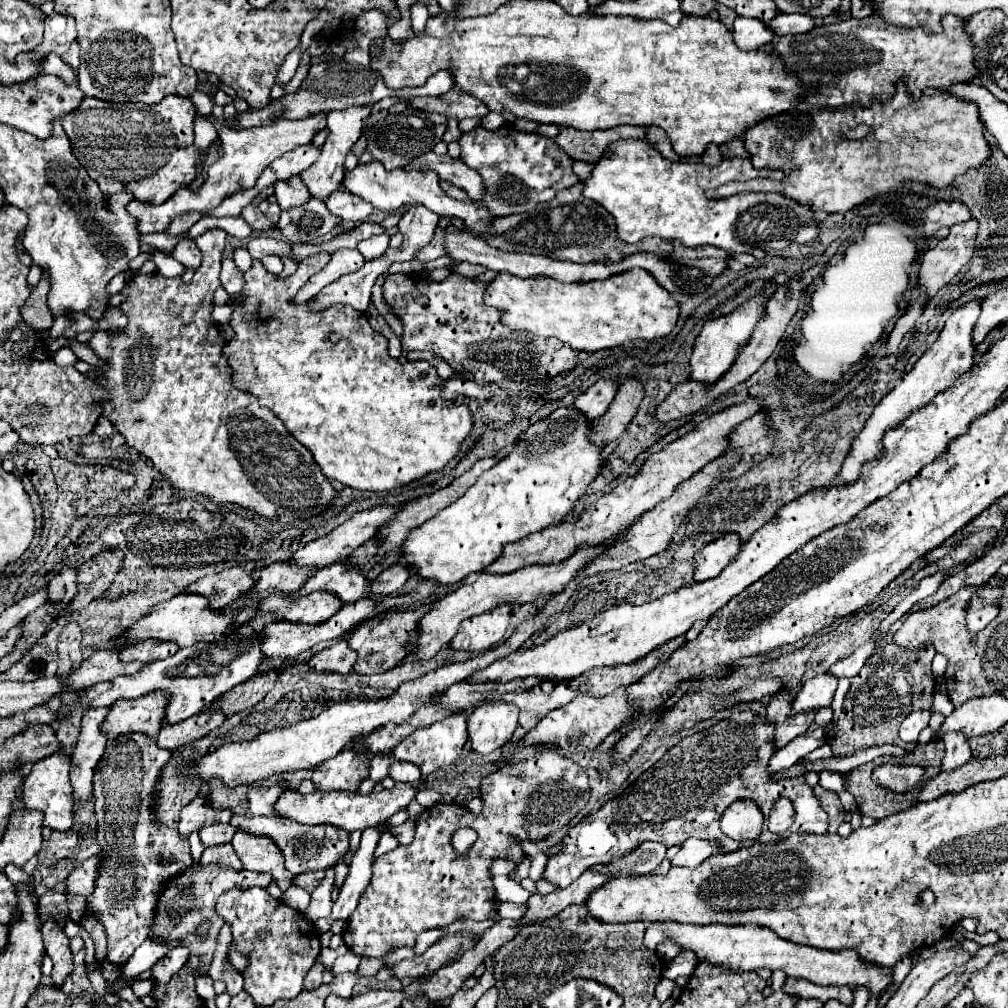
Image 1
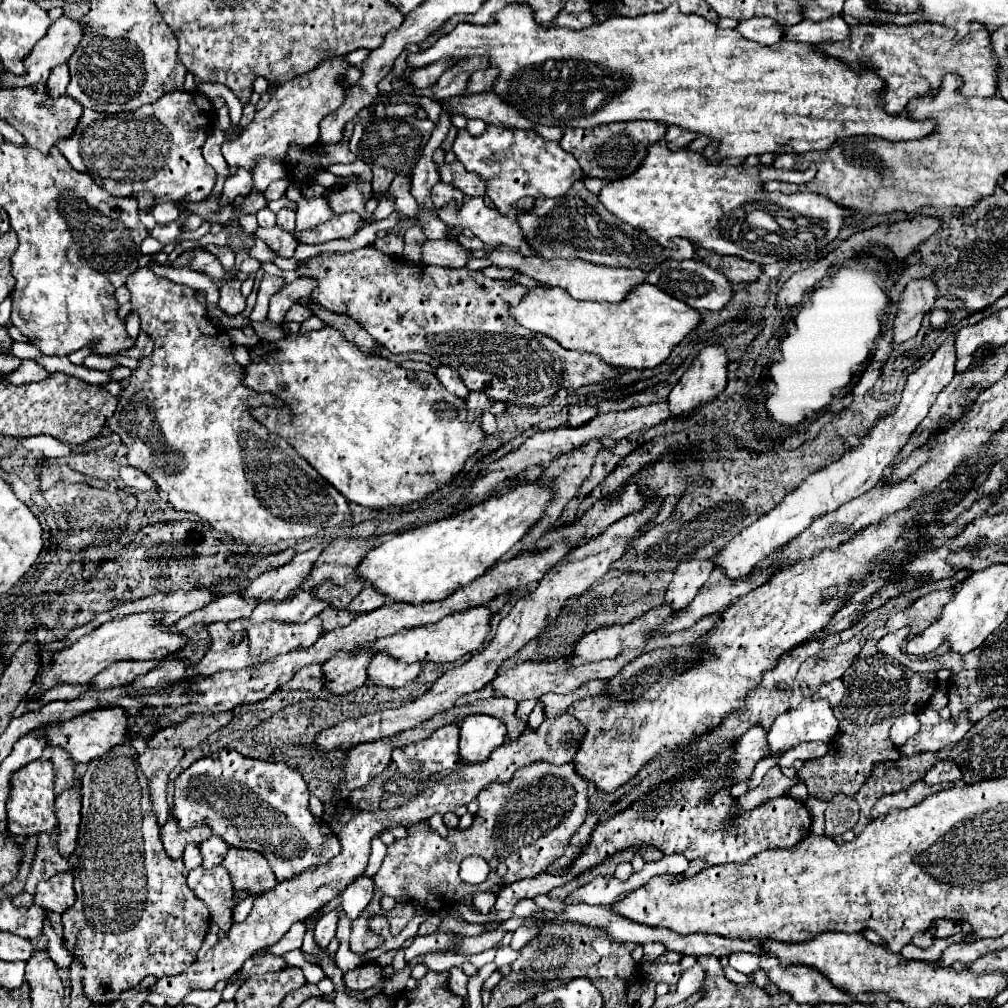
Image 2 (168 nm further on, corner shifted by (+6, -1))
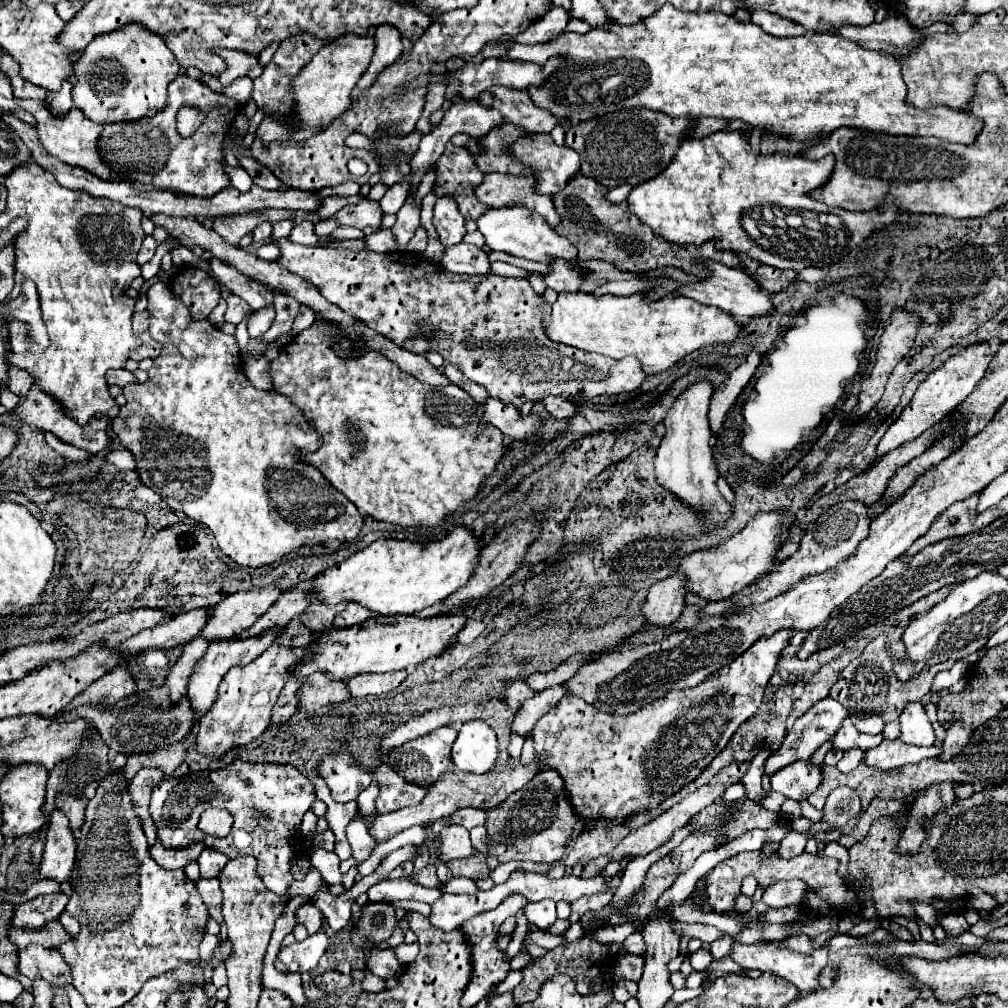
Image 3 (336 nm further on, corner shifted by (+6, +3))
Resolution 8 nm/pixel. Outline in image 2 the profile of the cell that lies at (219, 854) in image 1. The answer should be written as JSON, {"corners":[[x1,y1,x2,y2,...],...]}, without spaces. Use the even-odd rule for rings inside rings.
{"corners":[[198,866,188,872,188,886,194,890,194,894,208,906,210,920,220,926,220,930,228,930,232,926,232,882,228,878,228,872,224,866,214,866,212,870,206,870,204,866]]}

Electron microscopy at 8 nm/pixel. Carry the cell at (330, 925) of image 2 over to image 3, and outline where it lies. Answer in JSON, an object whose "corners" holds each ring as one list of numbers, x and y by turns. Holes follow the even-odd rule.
{"corners":[[320,930,318,934,302,942,294,942,290,948,282,948,278,958,290,968,290,972,302,974,302,972,310,972,316,968,326,946,328,946,328,936,324,930]]}

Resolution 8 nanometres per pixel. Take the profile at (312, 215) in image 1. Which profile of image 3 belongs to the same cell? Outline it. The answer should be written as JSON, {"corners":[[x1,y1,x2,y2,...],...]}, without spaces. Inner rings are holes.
{"corners":[[362,198,358,204,346,204,334,216,317,223,314,231,319,236,327,236,340,226,354,226,354,228,374,226,374,228,378,228,382,222,382,216,384,216,384,212,380,208,380,202]]}

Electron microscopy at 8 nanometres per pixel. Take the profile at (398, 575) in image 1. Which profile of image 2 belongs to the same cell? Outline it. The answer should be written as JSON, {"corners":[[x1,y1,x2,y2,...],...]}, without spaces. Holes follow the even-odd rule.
{"corners":[[366,586,348,606,348,612,352,614,364,614,364,612,370,612,370,610,376,610,380,608,382,604,386,602,384,594,380,594,380,590,376,590,376,586]]}

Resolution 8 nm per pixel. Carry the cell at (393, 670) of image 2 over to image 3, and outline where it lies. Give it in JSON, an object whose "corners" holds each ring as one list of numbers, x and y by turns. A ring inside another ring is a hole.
{"corners":[[388,672,388,674,358,674,350,680,346,680,346,686,352,694,352,698,362,698,370,694,386,694,394,690,402,680,406,678,406,672]]}

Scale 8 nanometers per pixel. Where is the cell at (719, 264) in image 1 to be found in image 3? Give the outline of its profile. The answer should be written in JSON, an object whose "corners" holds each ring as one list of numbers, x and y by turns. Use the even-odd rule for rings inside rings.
{"corners":[[738,254,738,256,744,262,744,272,748,272,754,280,758,280,758,284,762,288,766,288,766,292,770,292,770,294,780,292,798,280,798,274,792,270,778,270,778,268,754,262,752,258,748,258,744,254]]}

